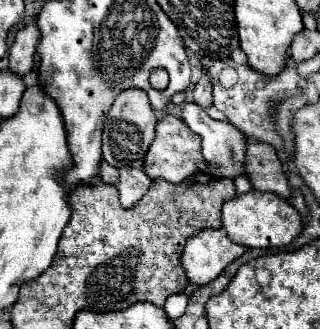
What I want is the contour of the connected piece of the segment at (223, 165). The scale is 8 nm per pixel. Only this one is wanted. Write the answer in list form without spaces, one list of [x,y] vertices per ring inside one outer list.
[[[185,102],[183,104],[183,120],[185,124],[203,138],[203,156],[205,162],[209,162],[211,166],[217,166],[221,170],[215,170],[213,176],[221,176],[221,178],[237,178],[237,176],[245,176],[245,150],[247,150],[247,140],[243,136],[243,132],[235,126],[231,126],[229,122],[217,122],[213,118],[207,116],[207,112],[197,106],[195,102]]]

